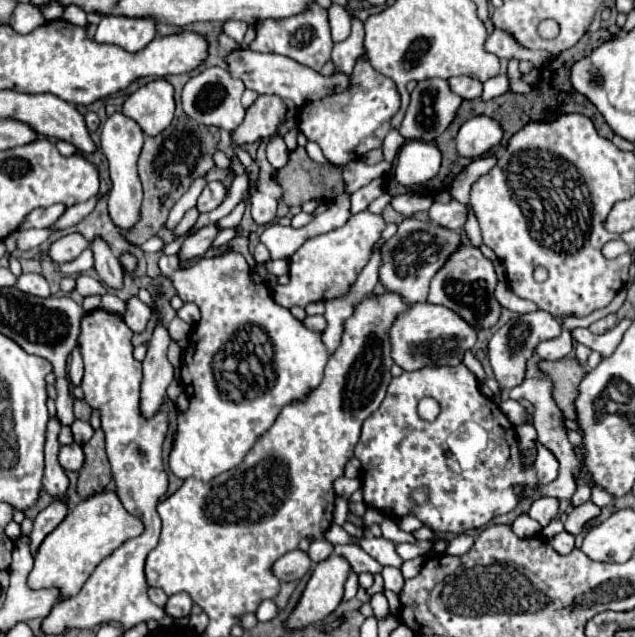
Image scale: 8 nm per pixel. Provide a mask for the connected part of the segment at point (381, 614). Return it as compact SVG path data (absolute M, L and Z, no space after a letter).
M379 591L379 593L375 593L375 595L371 597L371 607L373 607L373 611L375 611L375 619L377 619L377 621L383 621L383 619L387 619L387 617L391 615L389 603L387 603L387 597L385 597L383 591Z

